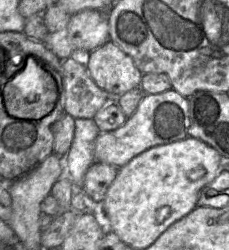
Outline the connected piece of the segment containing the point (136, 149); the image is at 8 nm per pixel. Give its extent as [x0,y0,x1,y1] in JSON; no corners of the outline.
[94,88,188,168]

